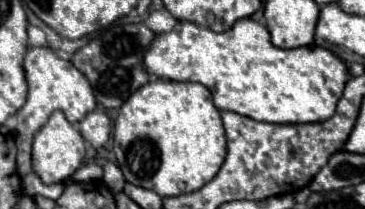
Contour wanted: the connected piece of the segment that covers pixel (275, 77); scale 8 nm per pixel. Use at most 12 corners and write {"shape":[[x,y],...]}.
{"shape":[[178,22],[142,58],[258,122],[330,118],[346,64],[266,26]]}

